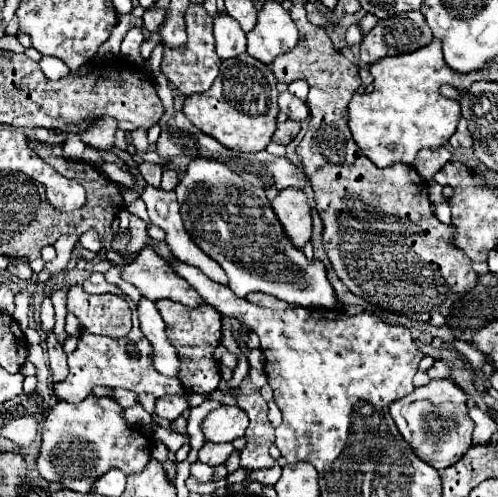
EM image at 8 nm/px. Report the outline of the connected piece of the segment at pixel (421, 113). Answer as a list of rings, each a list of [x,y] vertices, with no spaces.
[[[434,38],[430,46],[414,54],[382,58],[370,66],[374,76],[372,94],[354,94],[348,106],[350,130],[360,150],[378,166],[386,168],[396,162],[412,166],[418,150],[444,146],[460,120],[460,102],[440,94],[442,84],[454,86],[460,94],[478,82],[478,74],[454,74],[442,58],[442,46]]]

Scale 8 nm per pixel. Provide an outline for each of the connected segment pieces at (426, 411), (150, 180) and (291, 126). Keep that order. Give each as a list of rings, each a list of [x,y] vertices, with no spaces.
[[[432,380],[430,384],[416,388],[412,394],[394,402],[390,406],[390,416],[416,456],[432,468],[442,470],[444,466],[458,462],[458,458],[462,458],[462,454],[466,454],[472,446],[474,422],[468,418],[466,398],[466,392],[454,384],[454,380]]]
[[[143,162],[139,166],[139,171],[143,176],[143,179],[148,185],[159,187],[161,184],[163,167],[150,163]]]
[[[286,120],[284,124],[278,124],[278,130],[276,130],[276,134],[272,136],[272,140],[274,140],[276,144],[286,146],[286,144],[290,144],[290,142],[296,138],[298,132],[300,132],[300,122]]]

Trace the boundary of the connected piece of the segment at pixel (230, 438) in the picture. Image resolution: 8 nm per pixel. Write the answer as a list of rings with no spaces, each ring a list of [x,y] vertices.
[[[220,406],[202,420],[204,442],[234,442],[246,428],[248,414],[238,406]]]

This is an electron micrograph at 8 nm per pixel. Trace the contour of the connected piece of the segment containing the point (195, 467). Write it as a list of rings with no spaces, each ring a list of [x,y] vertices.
[[[194,462],[194,464],[192,464],[192,468],[190,468],[190,474],[192,474],[194,478],[200,478],[200,480],[204,480],[204,478],[210,478],[210,476],[214,474],[214,468],[210,468],[210,466],[204,466],[202,462]]]

